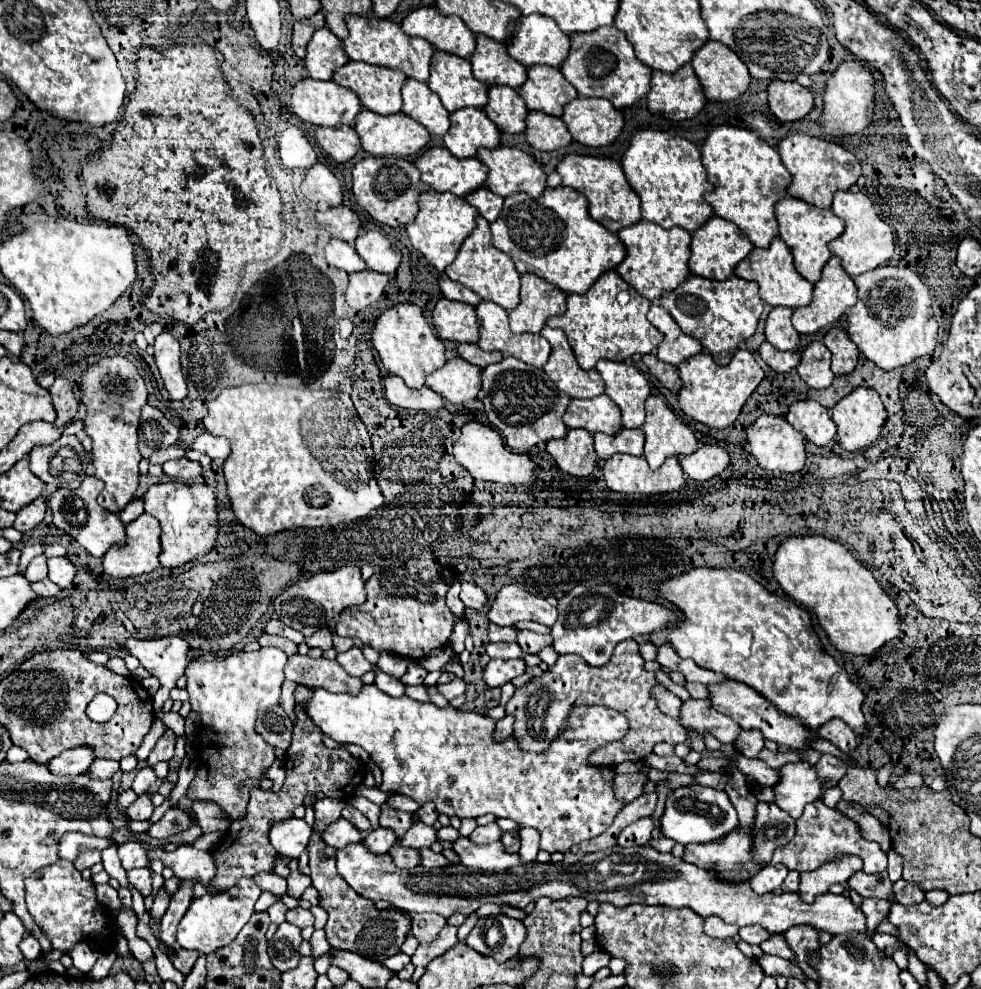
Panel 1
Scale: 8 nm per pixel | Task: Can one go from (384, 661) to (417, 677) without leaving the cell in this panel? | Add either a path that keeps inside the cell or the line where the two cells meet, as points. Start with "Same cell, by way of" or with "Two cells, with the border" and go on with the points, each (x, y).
Two cells, with the border (400, 678), (405, 674), (405, 671), (407, 670), (407, 667), (412, 663), (412, 660)

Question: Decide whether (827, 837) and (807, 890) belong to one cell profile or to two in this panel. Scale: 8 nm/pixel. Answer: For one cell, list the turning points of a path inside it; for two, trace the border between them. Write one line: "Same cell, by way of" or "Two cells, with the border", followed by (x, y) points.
Two cells, with the border (800, 872), (814, 871), (823, 863), (838, 858), (842, 854), (861, 857), (863, 860), (862, 870)

